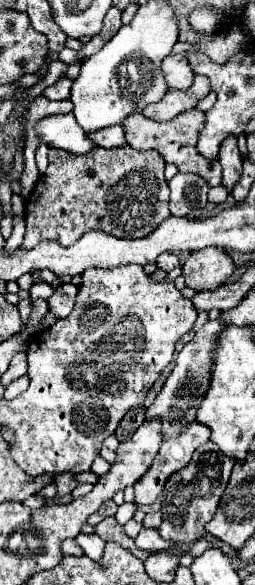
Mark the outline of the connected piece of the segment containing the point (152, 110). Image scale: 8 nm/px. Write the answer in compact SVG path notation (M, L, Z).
M196 75L190 89L186 89L186 91L170 89L162 101L158 101L154 105L146 105L146 109L142 113L154 121L168 121L168 119L176 117L178 113L196 107L196 103L202 97L206 97L208 93L210 93L208 77Z

